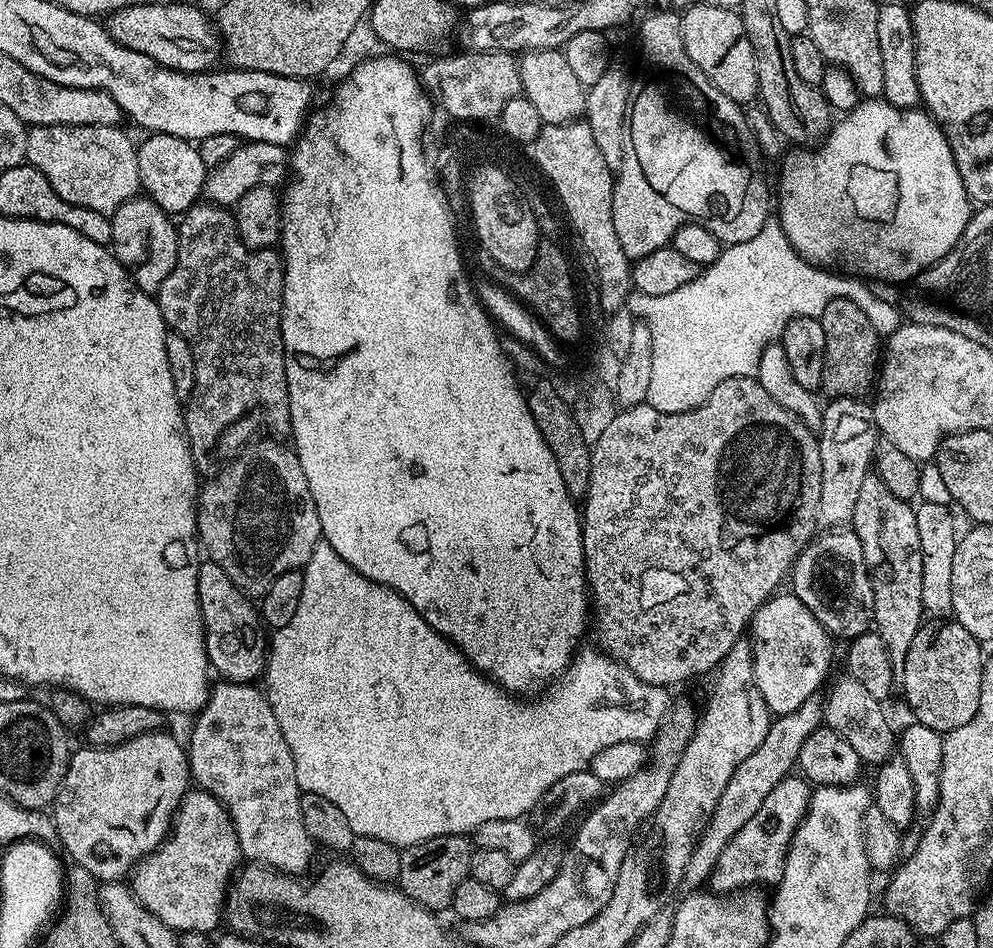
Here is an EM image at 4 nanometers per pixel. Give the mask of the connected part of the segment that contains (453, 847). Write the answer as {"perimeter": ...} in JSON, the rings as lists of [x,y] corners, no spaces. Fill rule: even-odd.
{"perimeter":[[[467,835],[439,836],[403,849],[400,853],[402,858],[402,870],[398,881],[400,891],[432,912],[439,913],[440,908],[451,909],[454,890],[458,890],[458,882],[469,879],[468,867],[473,851],[473,841]]]}

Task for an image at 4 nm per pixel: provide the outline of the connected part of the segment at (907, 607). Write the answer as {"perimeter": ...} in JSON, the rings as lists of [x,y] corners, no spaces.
{"perimeter":[[[869,474],[862,478],[862,487],[858,490],[858,503],[854,505],[854,514],[850,521],[851,531],[856,532],[858,542],[862,542],[862,554],[866,558],[866,566],[872,579],[874,630],[886,644],[886,654],[890,656],[892,669],[897,674],[903,670],[910,642],[926,620],[922,604],[922,547],[921,539],[918,538],[918,527],[915,525],[915,512],[915,507],[909,501],[894,498],[894,494],[890,494],[880,476]]]}

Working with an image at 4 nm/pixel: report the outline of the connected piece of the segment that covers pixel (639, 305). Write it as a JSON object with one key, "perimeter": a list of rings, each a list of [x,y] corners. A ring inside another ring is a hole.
{"perimeter":[[[769,218],[762,230],[754,234],[754,238],[727,245],[720,257],[707,265],[693,280],[686,282],[686,286],[678,286],[678,290],[670,294],[637,295],[635,315],[648,324],[653,339],[653,365],[647,403],[663,412],[689,412],[710,398],[718,382],[726,382],[726,378],[735,376],[755,377],[762,350],[766,350],[768,344],[779,341],[791,320],[799,316],[818,318],[822,310],[826,310],[826,306],[830,306],[830,302],[839,296],[862,306],[862,310],[866,310],[866,318],[870,318],[880,337],[887,338],[900,328],[902,312],[897,305],[896,309],[890,301],[875,296],[864,285],[867,283],[863,279],[848,274],[831,276],[828,272],[831,271],[827,267],[802,259],[794,246],[790,246],[790,238],[786,238],[779,219]]]}

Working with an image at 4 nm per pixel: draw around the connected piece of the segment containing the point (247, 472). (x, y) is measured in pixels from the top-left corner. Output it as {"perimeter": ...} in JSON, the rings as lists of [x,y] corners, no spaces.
{"perimeter":[[[259,440],[251,445],[249,452],[233,455],[219,469],[221,472],[205,488],[203,485],[199,489],[196,498],[196,530],[207,559],[222,566],[230,582],[252,598],[263,596],[278,574],[303,569],[310,554],[314,554],[314,546],[322,540],[318,510],[308,489],[306,474],[302,474],[302,462],[298,462],[289,445],[287,448],[272,440]]]}

